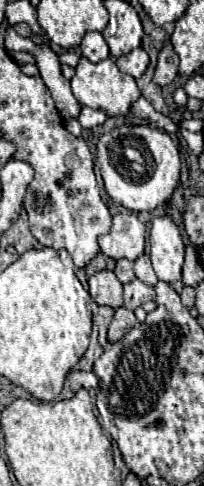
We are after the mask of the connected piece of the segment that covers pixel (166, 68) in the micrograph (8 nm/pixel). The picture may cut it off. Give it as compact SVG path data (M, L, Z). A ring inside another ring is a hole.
M168 41L160 55L158 55L158 65L156 65L156 73L154 73L154 83L164 87L168 83L172 83L172 79L178 75L178 55L172 47L172 43Z

